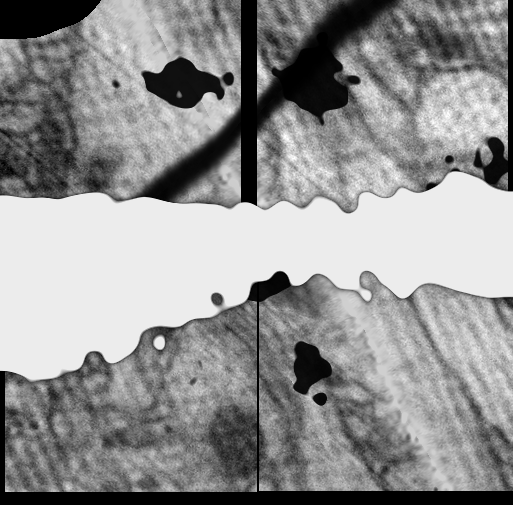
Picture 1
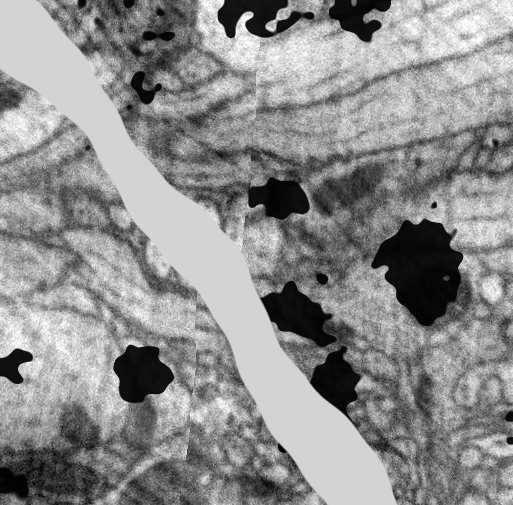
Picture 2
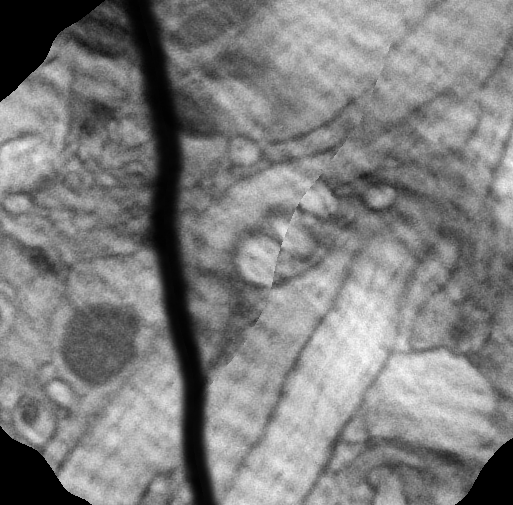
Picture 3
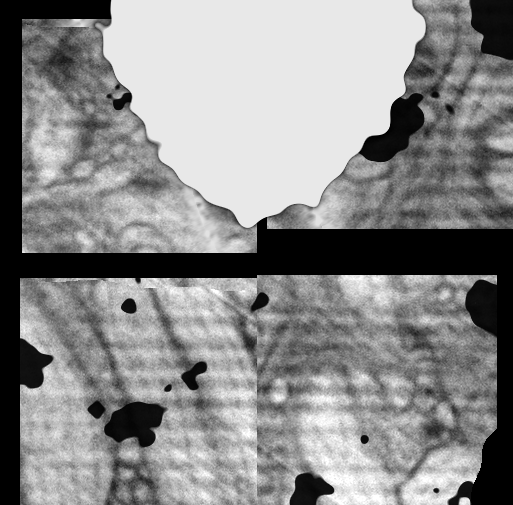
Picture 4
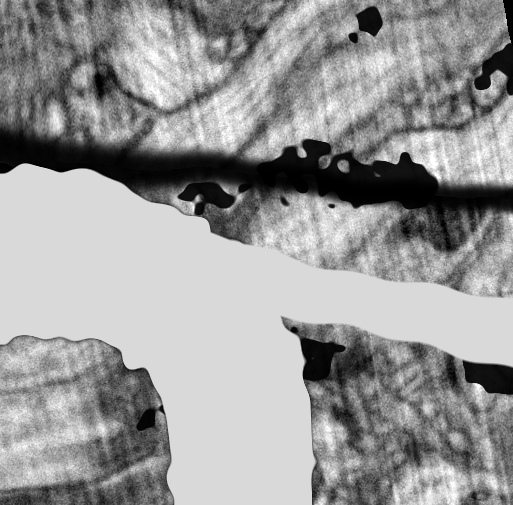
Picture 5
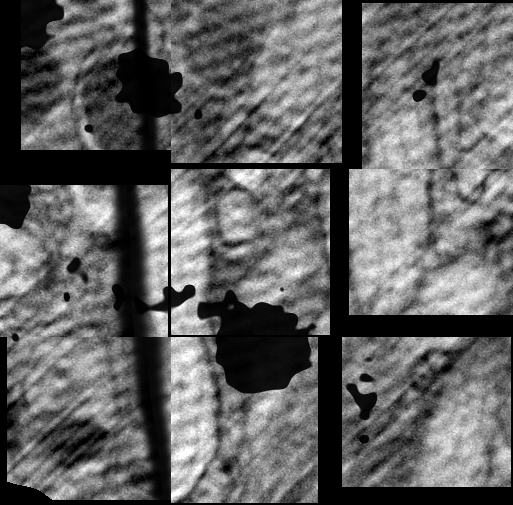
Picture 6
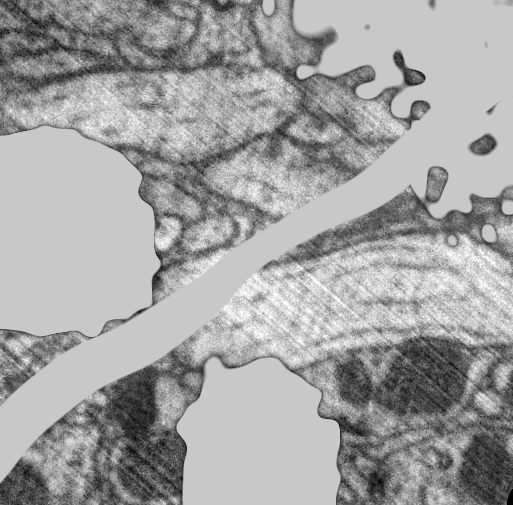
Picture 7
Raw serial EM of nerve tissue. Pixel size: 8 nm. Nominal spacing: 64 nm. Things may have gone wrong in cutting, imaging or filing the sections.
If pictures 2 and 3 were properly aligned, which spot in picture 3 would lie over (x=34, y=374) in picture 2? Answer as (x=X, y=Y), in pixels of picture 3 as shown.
(x=306, y=60)

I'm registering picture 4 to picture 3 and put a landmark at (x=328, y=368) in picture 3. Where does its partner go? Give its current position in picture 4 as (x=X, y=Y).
(x=189, y=301)

